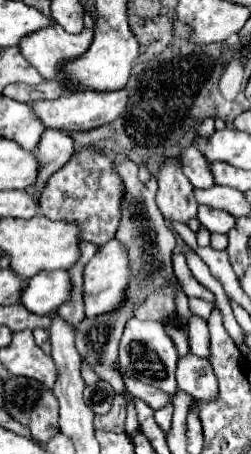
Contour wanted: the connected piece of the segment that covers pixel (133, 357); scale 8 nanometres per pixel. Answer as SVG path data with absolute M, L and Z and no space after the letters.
M130 318L126 328L124 328L124 336L120 340L120 358L118 358L118 368L122 374L128 374L132 378L138 378L140 382L152 384L160 390L164 390L166 394L170 394L170 402L162 409L155 411L155 420L168 434L172 428L171 416L174 411L173 397L176 392L176 362L178 362L178 354L174 350L174 342L170 342L164 326L160 322L154 320L138 320L138 318Z

